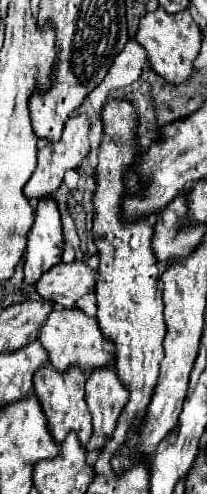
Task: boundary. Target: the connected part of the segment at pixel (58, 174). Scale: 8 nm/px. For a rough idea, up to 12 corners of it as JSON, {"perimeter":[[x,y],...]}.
{"perimeter":[[86,114],[68,118],[62,138],[38,150],[24,192],[54,194],[66,170],[90,152]]}

